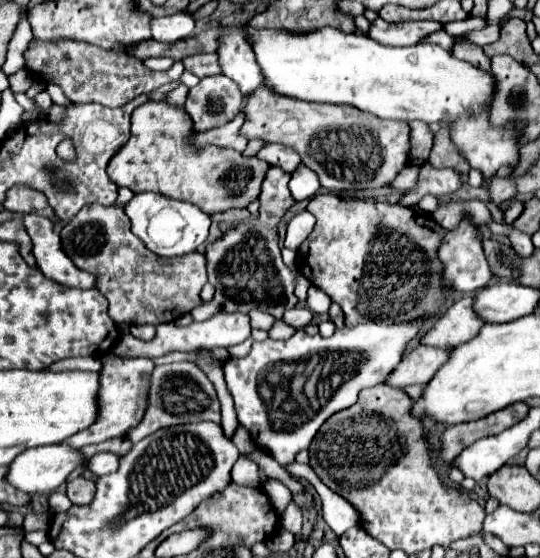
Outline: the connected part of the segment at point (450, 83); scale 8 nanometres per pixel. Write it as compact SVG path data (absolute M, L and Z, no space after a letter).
M251 18L245 22L245 30L249 34L249 44L255 52L257 64L263 74L263 84L279 94L289 96L295 100L307 102L329 102L329 104L349 104L357 106L359 110L367 110L383 120L423 120L427 124L441 120L443 124L453 124L451 138L459 146L459 150L469 160L471 168L479 168L483 178L493 178L495 172L509 164L515 166L519 160L519 150L515 144L515 134L519 132L521 124L507 126L507 128L491 128L489 118L489 100L493 96L495 80L491 74L477 70L475 66L453 58L447 50L435 44L417 44L417 46L381 46L373 42L365 34L345 34L339 28L323 26L313 32L295 34L283 28L255 28L251 26Z

